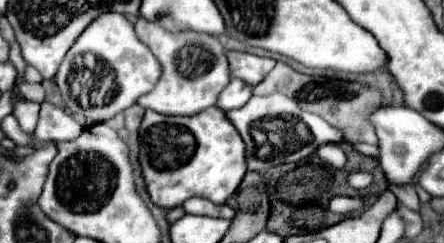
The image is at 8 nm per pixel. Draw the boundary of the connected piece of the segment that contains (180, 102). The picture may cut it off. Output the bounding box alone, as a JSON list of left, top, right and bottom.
[136,17,230,115]

